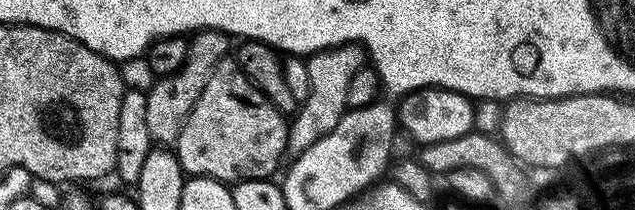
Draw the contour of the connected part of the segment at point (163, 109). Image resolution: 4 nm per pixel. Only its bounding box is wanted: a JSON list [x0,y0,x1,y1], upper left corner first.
[147,29,230,144]

